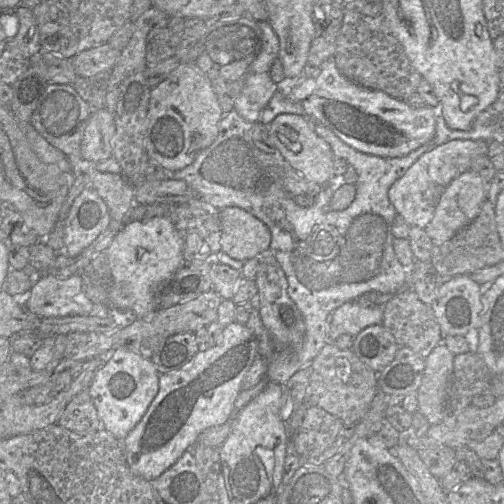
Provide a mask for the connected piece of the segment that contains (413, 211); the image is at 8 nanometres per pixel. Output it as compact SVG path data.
M455 139L421 155L388 190L389 200L397 214L402 216L409 226L425 228L432 220L437 203L446 187L460 174L470 170L474 157L487 155L488 142L490 141Z

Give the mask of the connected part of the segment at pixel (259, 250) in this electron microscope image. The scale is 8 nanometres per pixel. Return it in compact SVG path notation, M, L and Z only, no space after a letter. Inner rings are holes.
M239 207L222 208L219 217L221 251L242 262L268 253L271 232L261 220Z

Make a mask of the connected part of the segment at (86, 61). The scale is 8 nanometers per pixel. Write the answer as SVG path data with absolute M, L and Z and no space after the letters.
M105 43L77 54L71 63L78 77L94 78L97 75L107 75L120 54L120 51Z

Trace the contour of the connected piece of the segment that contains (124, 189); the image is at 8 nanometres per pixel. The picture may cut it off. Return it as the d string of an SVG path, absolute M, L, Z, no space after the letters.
M94 170L89 185L105 202L109 215L108 228L119 232L130 221L130 210L135 205L135 187L123 175Z

